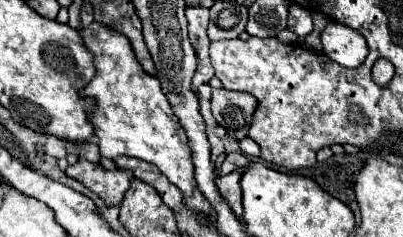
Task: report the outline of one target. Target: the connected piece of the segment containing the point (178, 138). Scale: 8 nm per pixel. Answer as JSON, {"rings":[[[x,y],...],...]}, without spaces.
{"rings":[[[93,22],[89,28],[83,28],[81,34],[85,38],[85,46],[95,54],[97,74],[89,86],[81,90],[81,94],[93,96],[97,100],[97,110],[91,114],[91,122],[95,126],[101,156],[109,160],[133,156],[157,166],[159,172],[181,190],[185,206],[215,220],[217,212],[209,200],[203,198],[195,182],[187,134],[173,114],[173,108],[161,90],[161,82],[155,76],[145,74],[131,50],[129,40],[123,34],[117,34],[115,30],[109,30],[97,22]]]}

